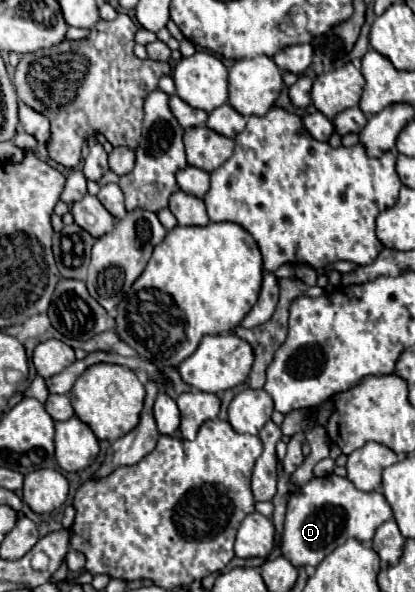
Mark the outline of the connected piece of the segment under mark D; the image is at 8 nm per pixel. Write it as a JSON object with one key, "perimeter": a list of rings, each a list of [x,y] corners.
{"perimeter":[[[334,473],[326,477],[316,477],[300,487],[296,493],[292,493],[288,501],[282,555],[294,567],[316,567],[348,537],[354,537],[358,541],[370,541],[376,529],[388,519],[392,519],[392,509],[380,491],[360,491],[354,487],[352,481]]]}

